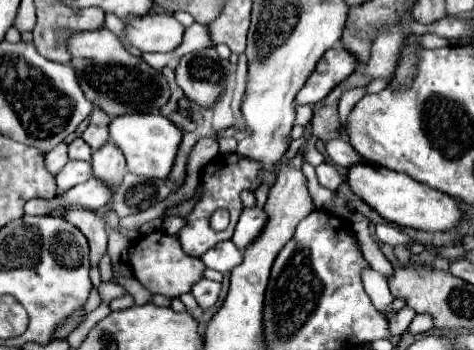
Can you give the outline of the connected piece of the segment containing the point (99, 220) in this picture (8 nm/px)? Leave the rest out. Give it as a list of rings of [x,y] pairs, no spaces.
[[[66,208],[64,218],[70,220],[76,228],[80,228],[80,232],[88,238],[92,264],[100,262],[100,258],[106,252],[106,240],[108,240],[104,218],[98,212],[84,208]]]

